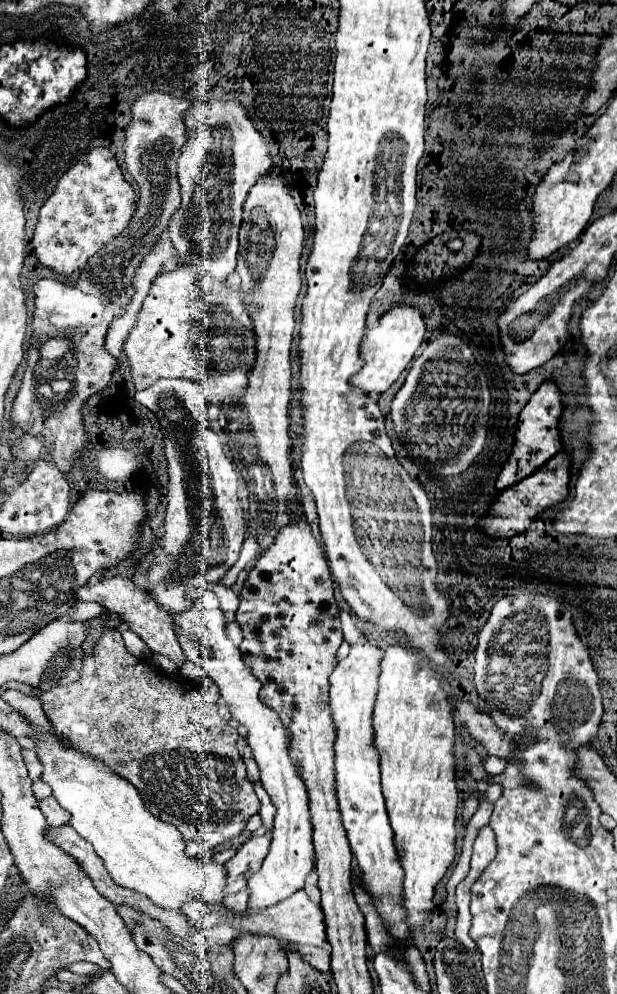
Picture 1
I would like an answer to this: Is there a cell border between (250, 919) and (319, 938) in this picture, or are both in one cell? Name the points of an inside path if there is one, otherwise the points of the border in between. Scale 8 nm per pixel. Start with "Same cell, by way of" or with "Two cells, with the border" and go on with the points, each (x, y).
Same cell, by way of (284, 929)

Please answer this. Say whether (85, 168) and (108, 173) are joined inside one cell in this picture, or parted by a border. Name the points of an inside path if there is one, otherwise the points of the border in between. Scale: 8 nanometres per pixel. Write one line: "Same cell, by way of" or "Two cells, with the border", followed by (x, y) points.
Same cell, by way of (95, 173)

